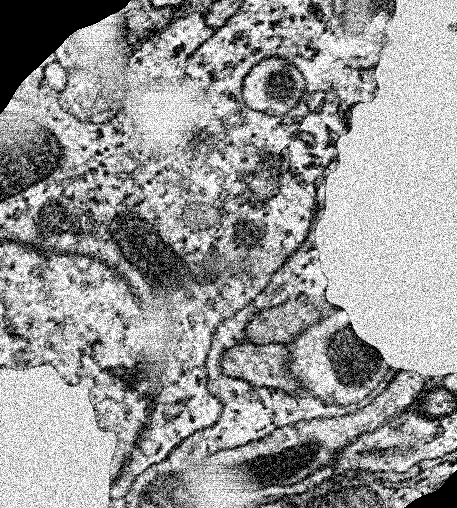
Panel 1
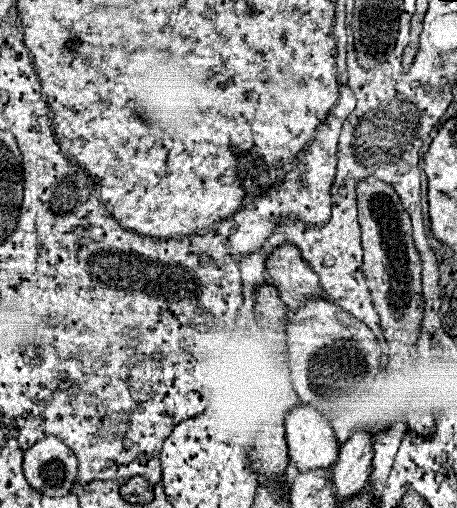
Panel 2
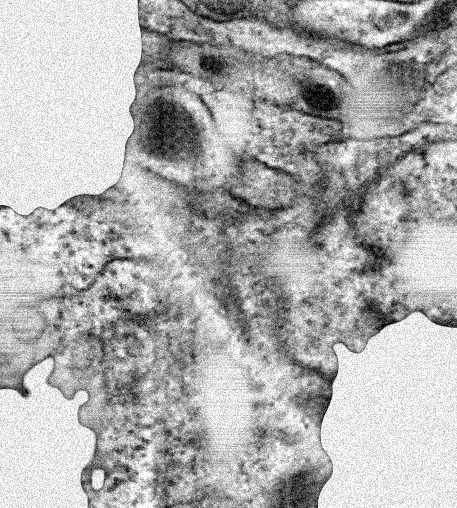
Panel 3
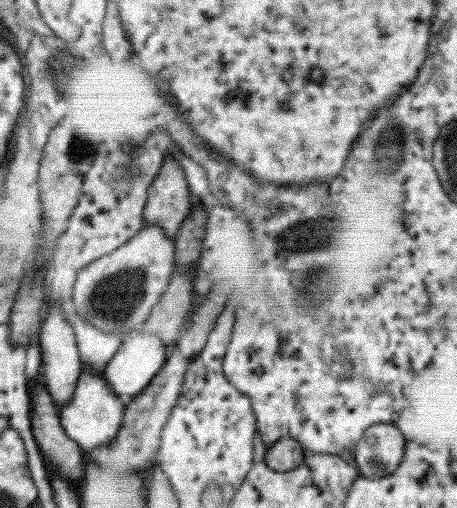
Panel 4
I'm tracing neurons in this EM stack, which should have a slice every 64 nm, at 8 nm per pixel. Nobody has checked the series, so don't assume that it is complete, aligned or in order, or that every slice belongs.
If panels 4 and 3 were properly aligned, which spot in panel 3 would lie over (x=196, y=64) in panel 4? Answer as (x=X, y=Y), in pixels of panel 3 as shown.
(x=407, y=217)

